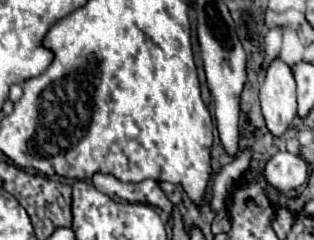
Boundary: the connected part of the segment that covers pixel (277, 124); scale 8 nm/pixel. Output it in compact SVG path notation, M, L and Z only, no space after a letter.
M275 58L265 70L265 80L261 84L261 110L267 122L267 128L281 136L297 116L297 98L295 98L295 74L287 62Z

